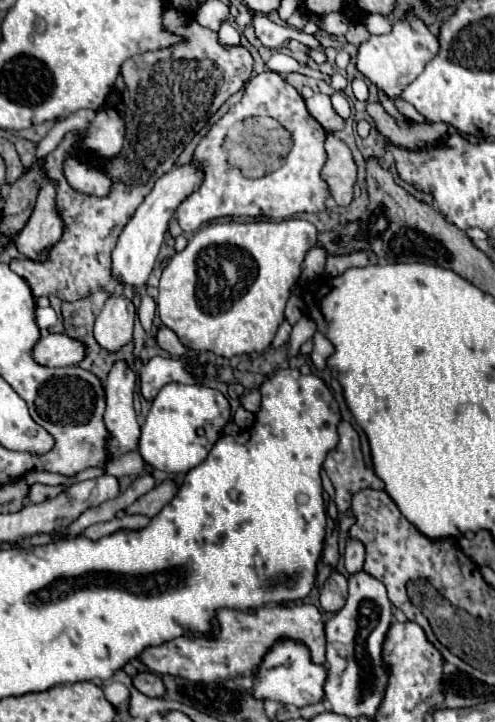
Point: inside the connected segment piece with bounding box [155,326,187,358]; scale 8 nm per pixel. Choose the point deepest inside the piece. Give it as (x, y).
(164, 338)

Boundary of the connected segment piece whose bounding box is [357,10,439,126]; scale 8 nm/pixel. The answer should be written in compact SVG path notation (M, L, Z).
M407 10L405 16L401 20L397 20L393 24L393 30L389 34L383 34L383 36L377 36L377 38L369 38L367 42L363 42L359 46L359 54L357 54L357 70L363 72L377 88L385 90L389 94L389 98L395 102L395 106L399 108L399 112L415 122L415 124L433 124L429 118L421 116L413 106L409 106L407 102L403 102L399 98L399 92L417 76L423 72L425 64L437 54L439 50L439 42L437 42L437 36L433 36L423 20L413 12L413 10Z

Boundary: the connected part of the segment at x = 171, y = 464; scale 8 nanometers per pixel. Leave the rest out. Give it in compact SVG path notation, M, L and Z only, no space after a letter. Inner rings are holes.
M171 382L161 388L151 404L151 410L141 426L139 454L153 468L165 472L189 472L191 468L205 462L223 426L231 420L229 402L219 390L207 386L187 386ZM197 428L205 428L205 436L197 434Z

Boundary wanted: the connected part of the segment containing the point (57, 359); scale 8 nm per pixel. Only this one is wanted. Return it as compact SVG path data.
M49 334L33 346L31 356L41 366L71 366L83 360L85 346L65 334Z

